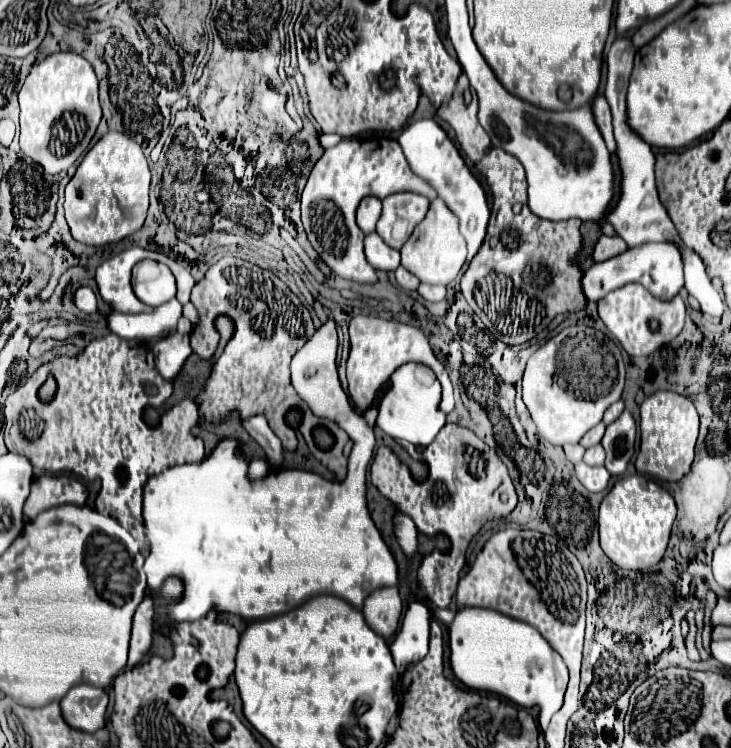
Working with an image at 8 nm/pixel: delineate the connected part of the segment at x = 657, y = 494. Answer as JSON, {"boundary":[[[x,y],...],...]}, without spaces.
{"boundary":[[[626,475],[618,479],[602,499],[598,519],[600,547],[618,567],[646,571],[664,557],[674,519],[674,497],[662,485],[646,475]]]}

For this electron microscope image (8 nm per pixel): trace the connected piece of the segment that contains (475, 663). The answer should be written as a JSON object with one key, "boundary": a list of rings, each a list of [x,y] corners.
{"boundary":[[[468,607],[456,615],[450,627],[450,665],[454,675],[470,689],[496,693],[524,709],[538,705],[542,729],[562,707],[568,685],[568,667],[554,647],[532,625],[492,609]]]}

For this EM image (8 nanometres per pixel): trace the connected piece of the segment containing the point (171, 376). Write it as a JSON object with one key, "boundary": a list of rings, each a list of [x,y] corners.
{"boundary":[[[174,333],[158,341],[152,347],[152,351],[156,355],[156,369],[168,383],[174,383],[178,379],[180,369],[184,369],[184,363],[192,355],[188,335],[182,335],[182,333]]]}

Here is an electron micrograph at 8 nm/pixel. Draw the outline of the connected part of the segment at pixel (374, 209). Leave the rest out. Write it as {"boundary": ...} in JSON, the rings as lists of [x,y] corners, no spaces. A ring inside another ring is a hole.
{"boundary":[[[364,197],[358,205],[358,213],[356,213],[356,221],[358,221],[358,227],[364,231],[364,233],[372,233],[374,231],[374,225],[376,221],[380,219],[380,199],[376,197]]]}

